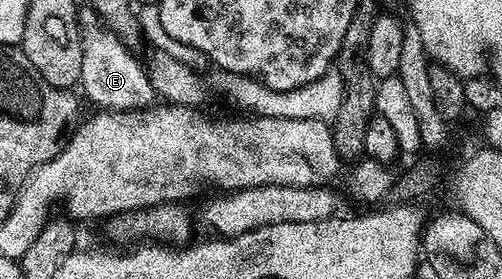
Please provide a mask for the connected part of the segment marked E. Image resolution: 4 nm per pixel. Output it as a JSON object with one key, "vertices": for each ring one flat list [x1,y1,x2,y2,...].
{"vertices":[[85,25,82,30,82,76,78,86,84,89,83,97,97,102,100,105,97,107,104,112,140,112,151,107,158,97,148,79,147,69,142,62,140,66,139,60,132,55,135,53,116,34,103,25,95,25]]}

